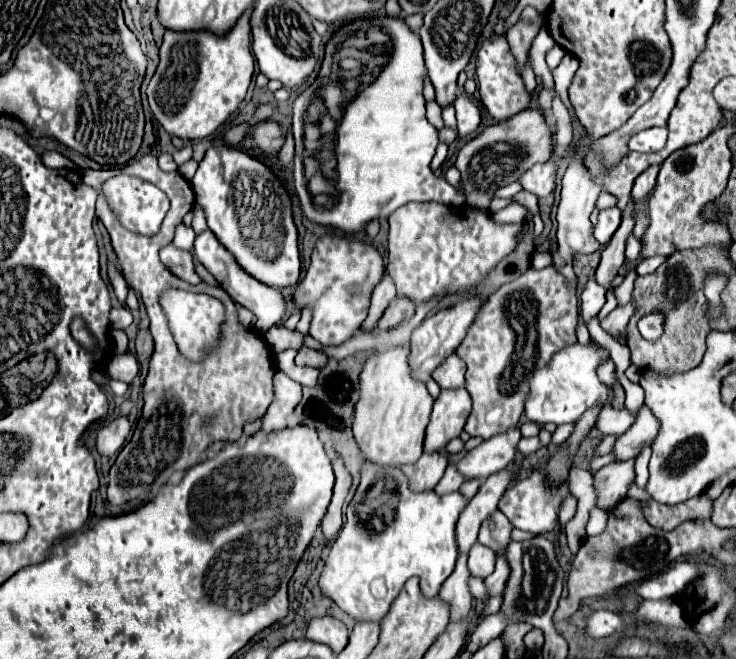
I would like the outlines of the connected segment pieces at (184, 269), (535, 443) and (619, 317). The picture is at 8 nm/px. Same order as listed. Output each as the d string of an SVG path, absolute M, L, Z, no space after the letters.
M167 244L167 246L161 248L161 260L181 280L185 280L189 284L201 282L201 278L195 272L195 264L191 260L191 254L187 250L179 250L173 244Z
M538 436L530 438L522 438L517 446L519 452L528 455L535 453L541 448L541 443Z
M629 302L629 304L625 304L625 306L615 308L615 310L601 322L601 326L615 338L617 334L625 334L625 328L627 328L627 324L629 324L629 320L631 320L633 314L635 314L635 302Z

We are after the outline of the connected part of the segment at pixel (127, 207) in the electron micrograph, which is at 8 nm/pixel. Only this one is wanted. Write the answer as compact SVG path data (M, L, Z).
M115 176L115 178L109 178L107 184L103 184L101 188L109 208L115 212L117 220L121 222L123 228L135 232L135 234L145 234L145 236L151 236L159 230L161 222L163 222L163 216L167 214L169 210L169 198L165 192L161 192L155 184L149 184L141 178L135 178L135 176Z

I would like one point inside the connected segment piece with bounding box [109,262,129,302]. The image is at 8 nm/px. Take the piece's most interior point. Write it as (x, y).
(119, 285)

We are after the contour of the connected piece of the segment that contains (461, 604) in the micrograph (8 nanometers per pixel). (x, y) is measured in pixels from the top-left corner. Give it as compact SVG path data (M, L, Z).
M467 556L457 558L457 566L453 574L445 580L439 598L449 606L449 620L463 620L471 610L471 592L467 588L467 578L471 576L467 568Z

